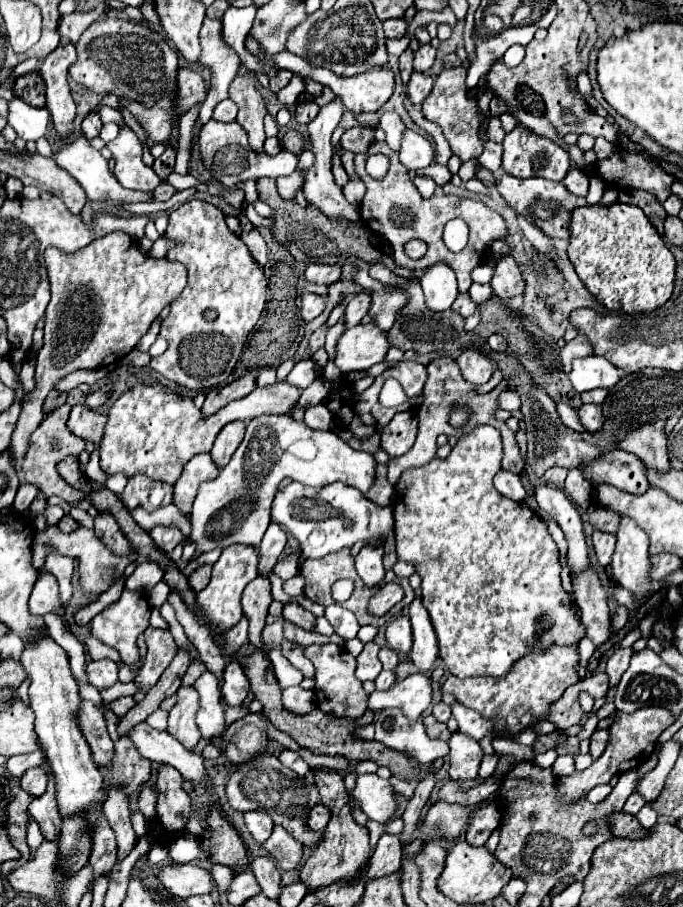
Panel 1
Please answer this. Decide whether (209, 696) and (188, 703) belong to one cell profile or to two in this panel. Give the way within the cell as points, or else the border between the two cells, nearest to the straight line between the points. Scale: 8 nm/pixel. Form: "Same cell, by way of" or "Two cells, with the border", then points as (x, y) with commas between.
Two cells, with the border (193, 686), (195, 688), (195, 691), (199, 692), (199, 710), (196, 716), (196, 724), (198, 725), (199, 731), (201, 732), (201, 737)

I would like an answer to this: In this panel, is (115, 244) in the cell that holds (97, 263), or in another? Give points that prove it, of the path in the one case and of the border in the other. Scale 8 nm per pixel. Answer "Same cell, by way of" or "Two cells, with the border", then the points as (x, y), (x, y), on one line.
Same cell, by way of (113, 260)

